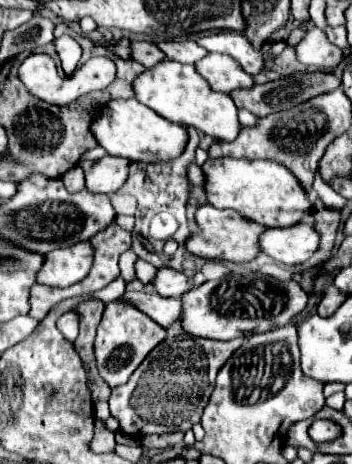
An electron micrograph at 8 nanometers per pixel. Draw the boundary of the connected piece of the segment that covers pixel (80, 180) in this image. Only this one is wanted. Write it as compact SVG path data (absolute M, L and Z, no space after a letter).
M80 166L66 172L66 176L62 176L62 180L64 180L64 184L70 192L78 192L80 188L84 188L84 172L82 172Z

